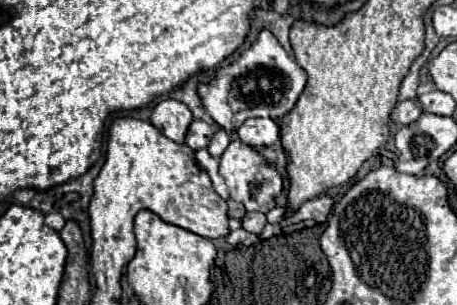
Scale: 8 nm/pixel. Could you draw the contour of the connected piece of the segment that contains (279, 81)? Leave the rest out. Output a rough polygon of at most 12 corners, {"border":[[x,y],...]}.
{"border":[[263,28],[239,58],[197,86],[233,134],[283,118],[307,72]]}

